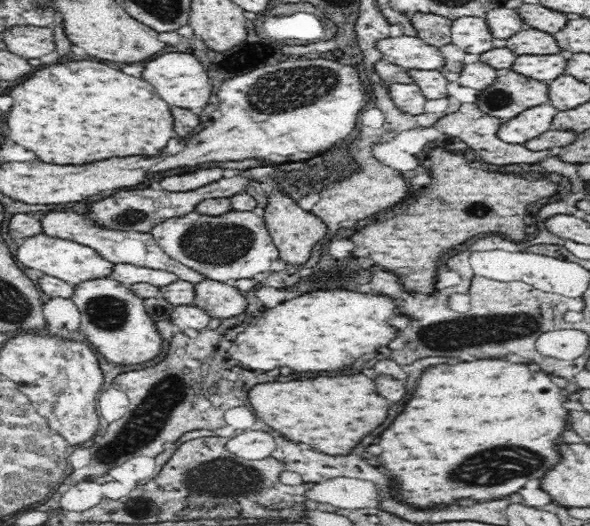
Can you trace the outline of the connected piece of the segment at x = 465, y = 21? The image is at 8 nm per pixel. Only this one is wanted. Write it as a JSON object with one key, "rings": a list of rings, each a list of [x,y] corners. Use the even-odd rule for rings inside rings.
{"rings":[[[461,16],[451,21],[451,43],[468,54],[482,54],[493,48],[495,38],[487,22],[475,16]]]}

